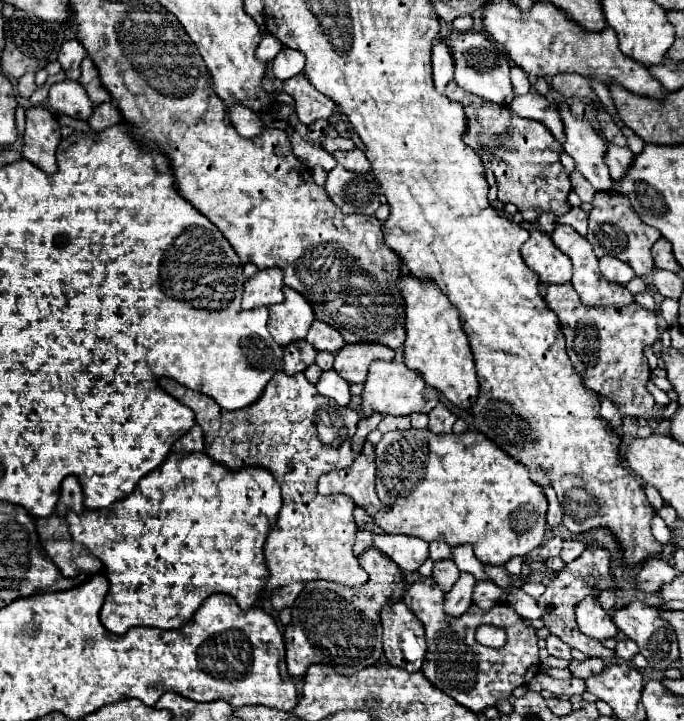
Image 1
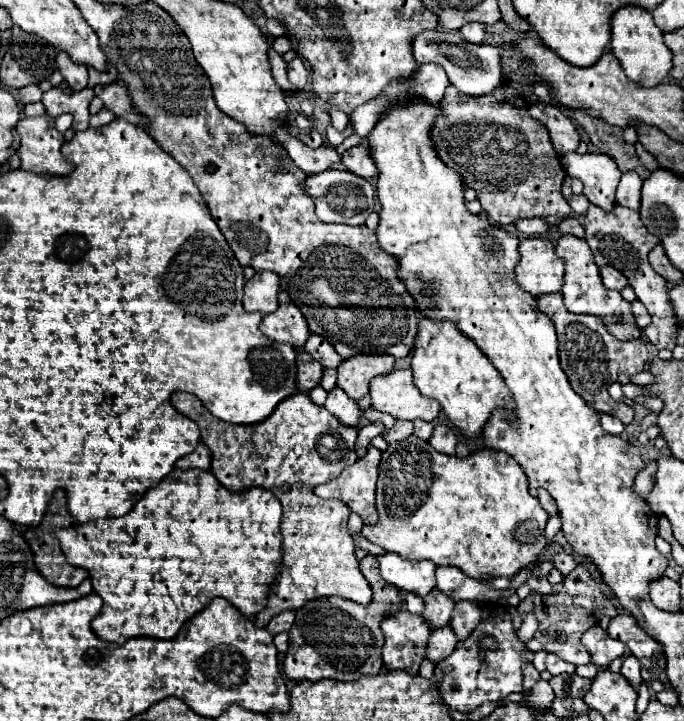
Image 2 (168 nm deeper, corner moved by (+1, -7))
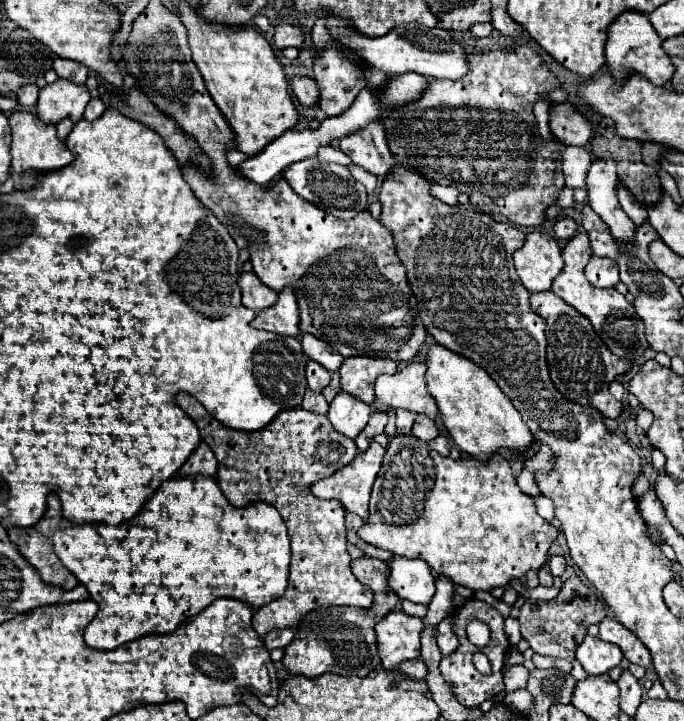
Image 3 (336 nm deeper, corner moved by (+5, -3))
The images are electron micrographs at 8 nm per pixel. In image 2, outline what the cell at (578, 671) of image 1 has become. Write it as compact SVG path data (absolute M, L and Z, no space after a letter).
M558 674L550 678L550 686L556 698L582 698L590 688L590 680L580 678L578 674Z

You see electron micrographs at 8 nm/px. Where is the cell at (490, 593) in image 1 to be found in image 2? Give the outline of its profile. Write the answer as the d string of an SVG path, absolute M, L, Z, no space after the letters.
M468 600L456 602L450 618L450 626L452 626L452 632L456 632L456 640L466 640L472 634L472 630L480 622L480 614L482 614L480 604L468 602Z

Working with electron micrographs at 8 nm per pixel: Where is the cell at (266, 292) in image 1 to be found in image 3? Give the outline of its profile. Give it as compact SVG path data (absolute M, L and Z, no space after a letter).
M250 262L244 264L238 284L242 290L242 304L256 310L256 312L272 306L278 300L278 294L272 288L268 288L266 284L262 284L260 278L254 274Z

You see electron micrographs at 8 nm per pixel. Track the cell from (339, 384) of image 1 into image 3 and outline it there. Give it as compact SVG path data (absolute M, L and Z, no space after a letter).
M340 392L328 408L328 420L332 422L332 426L346 434L348 438L356 438L360 434L360 430L366 426L370 418L370 406L356 400L354 396L348 396L344 392Z

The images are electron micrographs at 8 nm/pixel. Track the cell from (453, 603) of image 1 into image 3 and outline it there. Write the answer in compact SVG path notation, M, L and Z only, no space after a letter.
M416 658L416 660L406 660L404 664L400 664L400 668L396 668L398 672L404 672L406 676L410 678L416 678L416 680L424 680L426 674L428 674L428 668L424 664L422 658Z

